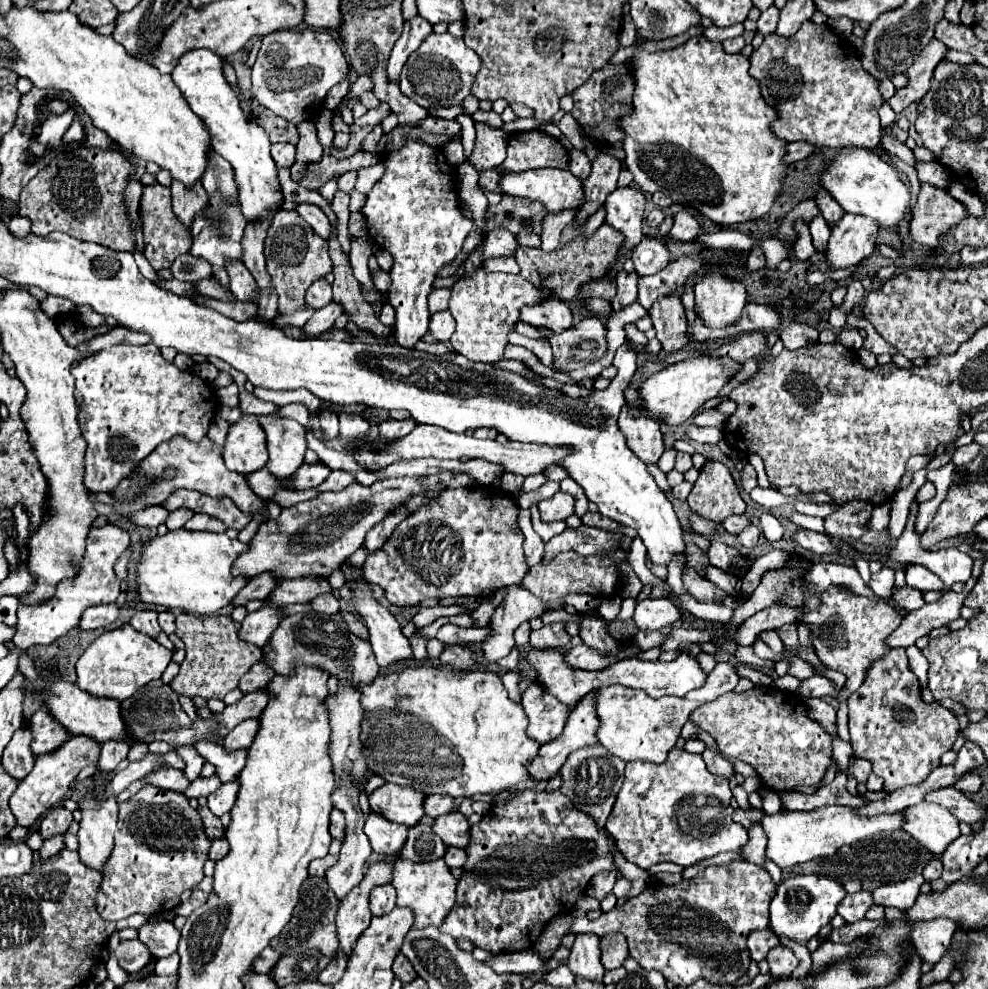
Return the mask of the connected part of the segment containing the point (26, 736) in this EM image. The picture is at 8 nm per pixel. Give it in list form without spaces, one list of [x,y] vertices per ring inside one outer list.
[[[23,724],[7,744],[5,762],[1,762],[1,766],[5,768],[5,772],[9,772],[9,776],[21,782],[33,770],[33,762],[35,758],[31,752],[31,732],[29,726]]]

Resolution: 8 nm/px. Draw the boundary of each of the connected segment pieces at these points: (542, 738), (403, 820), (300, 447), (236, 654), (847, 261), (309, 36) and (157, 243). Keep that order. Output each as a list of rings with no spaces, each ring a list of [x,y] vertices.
[[[535,684],[523,692],[523,710],[529,718],[527,734],[539,744],[555,740],[569,718],[569,708],[561,704],[555,696],[545,692],[543,686]]]
[[[383,784],[369,796],[369,808],[397,824],[415,826],[423,818],[423,800],[425,794],[413,788]]]
[[[259,416],[259,422],[267,434],[267,470],[279,480],[281,488],[293,490],[291,476],[303,464],[303,456],[307,450],[307,430],[291,418]]]
[[[179,614],[177,616],[177,636],[185,642],[185,660],[181,664],[179,676],[173,680],[171,688],[189,698],[201,696],[205,700],[219,698],[229,690],[235,690],[239,678],[261,658],[261,648],[239,640],[239,624],[231,616],[197,616],[197,614]]]
[[[845,214],[831,232],[827,242],[827,264],[835,268],[845,268],[859,264],[875,250],[879,224],[867,216]]]
[[[279,30],[263,38],[257,62],[253,66],[253,96],[257,102],[277,116],[299,124],[303,120],[313,120],[313,116],[323,108],[325,94],[345,80],[349,64],[343,56],[341,46],[325,30]]]
[[[161,184],[143,186],[141,204],[139,204],[139,214],[141,214],[141,222],[143,222],[143,256],[149,260],[153,270],[171,268],[173,260],[179,254],[189,252],[189,248],[191,248],[191,230],[185,228],[181,224],[181,220],[177,220],[169,200],[171,200],[169,188],[165,188]]]

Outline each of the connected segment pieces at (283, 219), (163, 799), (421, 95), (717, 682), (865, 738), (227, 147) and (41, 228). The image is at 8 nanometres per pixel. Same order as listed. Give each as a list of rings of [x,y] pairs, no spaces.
[[[279,210],[273,216],[265,238],[265,260],[267,272],[279,296],[279,310],[283,314],[301,310],[305,306],[305,292],[311,282],[333,270],[327,254],[327,240],[321,240],[295,210]]]
[[[143,786],[133,798],[119,804],[119,822],[115,846],[109,860],[103,866],[103,880],[97,892],[97,912],[109,922],[119,922],[131,914],[155,916],[173,910],[181,902],[183,890],[195,888],[203,880],[203,864],[207,860],[211,840],[205,836],[203,822],[189,806],[189,800],[181,792],[163,790],[157,786]]]
[[[429,34],[417,52],[409,56],[409,60],[403,66],[401,72],[401,92],[415,100],[423,108],[449,108],[455,104],[461,104],[465,96],[469,96],[471,86],[475,82],[475,76],[479,72],[481,60],[479,56],[465,46],[461,38],[445,34]]]
[[[717,664],[713,672],[709,674],[707,682],[701,686],[701,690],[689,692],[683,698],[677,696],[665,696],[665,698],[651,698],[643,690],[633,690],[621,684],[603,686],[593,690],[595,698],[595,710],[599,718],[599,730],[597,740],[615,756],[619,756],[625,762],[631,760],[649,760],[655,764],[661,764],[667,760],[669,750],[675,746],[677,736],[691,716],[693,710],[697,710],[701,704],[707,704],[711,696],[723,696],[731,692],[737,684],[739,676],[733,668],[733,664]]]
[[[903,648],[889,650],[889,656],[883,656],[881,660],[877,660],[877,664],[873,664],[873,668],[869,668],[861,688],[849,698],[847,706],[849,706],[849,732],[851,732],[853,754],[855,758],[865,758],[873,764],[873,772],[883,778],[885,782],[883,788],[887,792],[893,792],[909,784],[919,784],[921,780],[925,780],[925,776],[929,776],[929,772],[939,766],[941,754],[951,750],[961,730],[957,718],[939,702],[931,704],[923,702],[919,692],[919,680],[911,672]]]
[[[193,50],[181,56],[171,76],[179,86],[183,98],[191,106],[191,110],[205,122],[205,128],[211,136],[211,148],[233,166],[233,176],[237,176],[243,216],[247,218],[247,222],[259,222],[267,216],[271,208],[283,202],[283,192],[277,178],[277,166],[269,154],[271,142],[267,132],[259,124],[245,120],[245,114],[239,108],[239,100],[235,92],[223,78],[221,64],[223,60],[211,50]]]
[[[75,148],[63,152],[23,188],[19,216],[31,220],[31,234],[37,236],[47,236],[49,232],[59,230],[77,240],[131,252],[135,238],[123,206],[123,190],[127,186],[129,170],[129,162],[109,148]]]

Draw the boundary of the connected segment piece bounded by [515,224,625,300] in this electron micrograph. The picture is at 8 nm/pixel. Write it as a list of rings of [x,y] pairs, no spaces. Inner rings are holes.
[[[603,224],[591,238],[585,238],[579,234],[571,244],[567,244],[559,250],[553,250],[553,252],[543,252],[541,248],[519,246],[515,260],[521,266],[521,276],[525,280],[533,282],[535,288],[551,290],[561,300],[571,300],[577,294],[579,284],[597,280],[597,278],[605,276],[605,272],[609,272],[609,268],[617,262],[621,250],[623,250],[623,242],[625,240],[621,238],[621,232],[617,232],[609,224]]]

